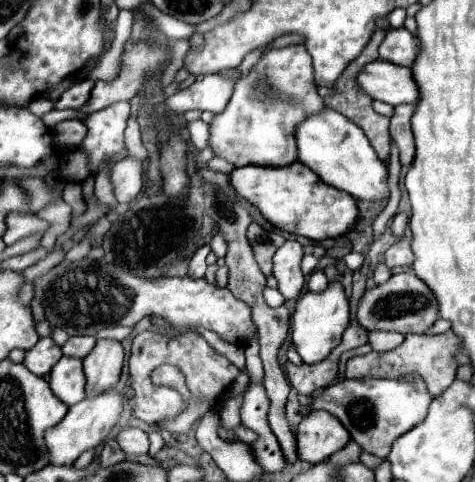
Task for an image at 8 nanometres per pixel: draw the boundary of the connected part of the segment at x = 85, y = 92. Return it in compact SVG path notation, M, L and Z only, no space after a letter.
M78 80L74 86L70 86L66 90L66 94L60 96L60 100L56 102L56 108L58 110L64 110L64 108L80 108L90 98L92 88L94 88L94 82L92 80Z

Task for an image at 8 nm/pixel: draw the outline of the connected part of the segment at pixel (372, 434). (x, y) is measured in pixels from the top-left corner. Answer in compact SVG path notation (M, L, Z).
M408 376L398 380L376 380L376 378L346 380L344 378L324 388L324 392L312 400L312 410L332 412L348 428L352 440L356 440L362 450L378 458L386 458L392 448L392 442L426 418L430 400L432 396L424 380L420 380L418 376Z

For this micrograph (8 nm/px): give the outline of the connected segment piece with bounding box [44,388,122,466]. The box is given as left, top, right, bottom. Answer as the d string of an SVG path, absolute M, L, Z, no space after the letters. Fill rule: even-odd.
M114 388L108 392L102 392L102 394L96 394L96 396L88 396L82 402L70 406L64 420L58 422L56 426L48 428L44 434L50 464L52 466L72 466L74 460L84 450L96 448L98 444L104 442L104 438L110 434L110 430L118 424L120 414L122 414L122 398Z

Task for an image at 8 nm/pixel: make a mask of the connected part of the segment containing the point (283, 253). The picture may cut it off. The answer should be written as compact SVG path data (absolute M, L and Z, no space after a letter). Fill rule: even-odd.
M286 240L274 254L274 276L286 300L296 300L304 288L304 274L300 270L302 256L302 246L296 240Z

